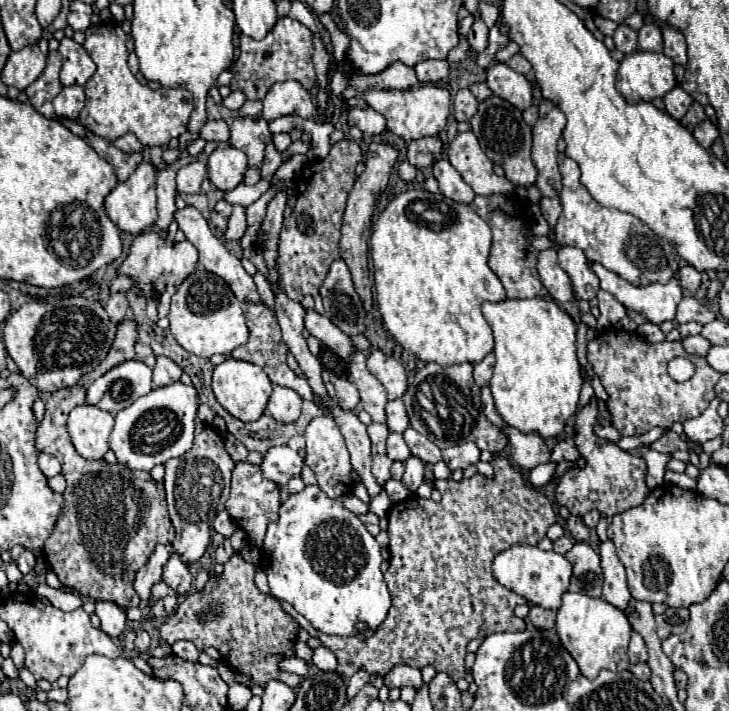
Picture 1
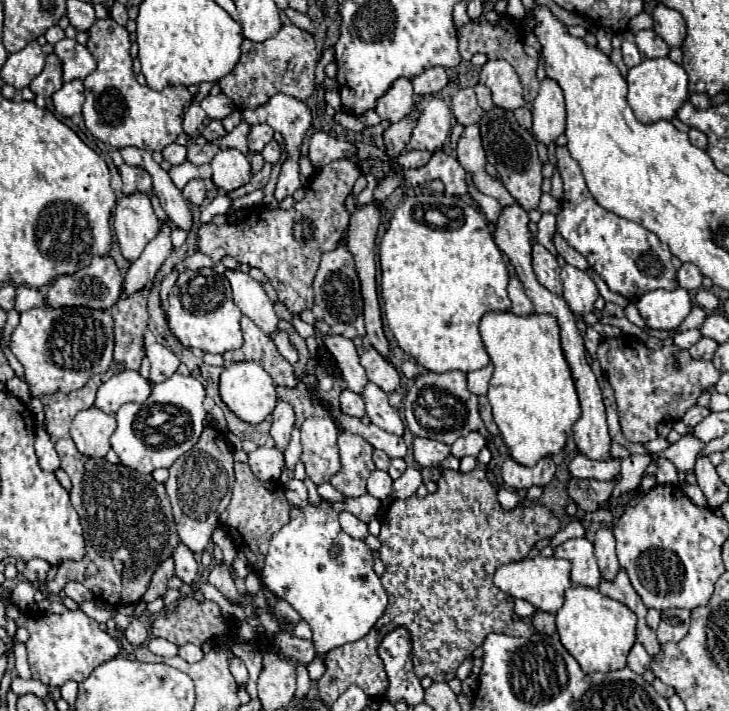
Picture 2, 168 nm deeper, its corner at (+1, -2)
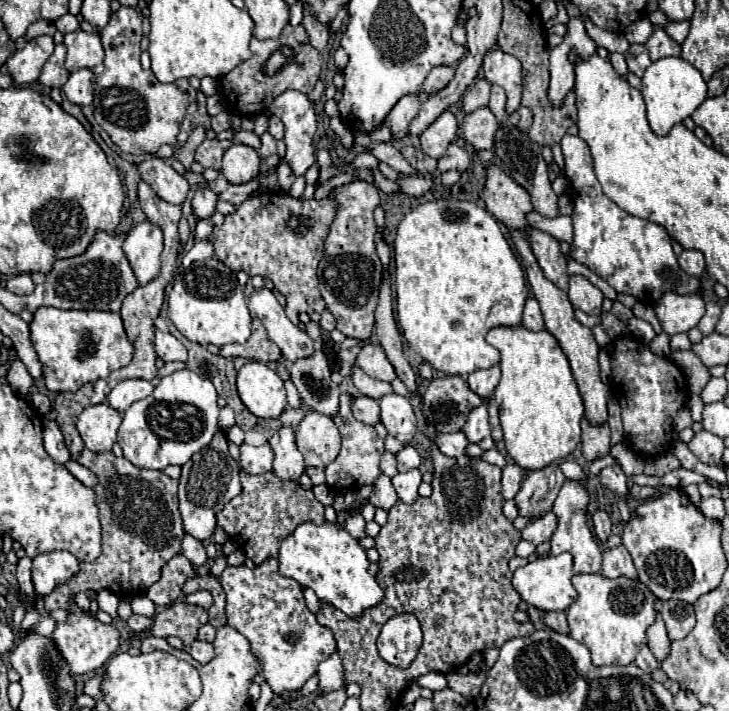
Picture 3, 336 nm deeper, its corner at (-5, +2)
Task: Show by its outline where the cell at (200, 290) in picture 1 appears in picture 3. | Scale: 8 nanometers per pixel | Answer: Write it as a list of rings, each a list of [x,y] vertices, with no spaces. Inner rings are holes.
[[[219,259],[191,263],[173,283],[169,293],[169,319],[189,339],[199,345],[245,343],[251,335],[251,315],[237,275]]]

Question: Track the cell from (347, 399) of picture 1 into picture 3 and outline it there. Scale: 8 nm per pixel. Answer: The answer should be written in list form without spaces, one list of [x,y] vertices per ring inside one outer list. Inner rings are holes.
[[[357,397],[353,403],[353,415],[357,421],[365,425],[377,425],[379,423],[379,403],[371,397]]]

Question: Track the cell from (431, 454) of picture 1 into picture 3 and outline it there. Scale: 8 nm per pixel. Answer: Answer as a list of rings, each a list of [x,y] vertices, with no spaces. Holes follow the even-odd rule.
[[[463,431],[449,433],[449,435],[439,435],[437,437],[437,447],[447,457],[461,457],[465,453],[467,445],[469,445],[469,441],[467,441]]]

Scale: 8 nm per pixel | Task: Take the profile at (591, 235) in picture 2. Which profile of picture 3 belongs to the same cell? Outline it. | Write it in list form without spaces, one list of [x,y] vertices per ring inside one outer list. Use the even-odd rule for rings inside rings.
[[[565,135],[561,147],[565,157],[565,177],[575,191],[575,207],[571,215],[575,237],[571,243],[569,259],[587,265],[617,293],[633,295],[639,303],[655,305],[669,291],[677,295],[699,293],[701,281],[687,275],[679,267],[671,247],[671,237],[667,235],[665,227],[625,213],[603,193],[593,171],[589,145],[577,135]]]

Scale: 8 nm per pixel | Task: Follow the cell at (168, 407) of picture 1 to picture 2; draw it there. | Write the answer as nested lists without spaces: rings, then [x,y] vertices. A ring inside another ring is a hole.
[[[173,373],[167,381],[153,385],[153,391],[145,403],[121,405],[121,409],[115,415],[117,429],[111,437],[111,449],[119,455],[123,465],[137,469],[139,473],[153,473],[157,467],[171,467],[177,457],[187,453],[193,447],[193,443],[197,443],[197,439],[203,431],[203,423],[205,423],[205,415],[207,415],[203,409],[203,401],[205,401],[205,389],[195,377],[191,377],[191,375],[183,377],[179,373]]]

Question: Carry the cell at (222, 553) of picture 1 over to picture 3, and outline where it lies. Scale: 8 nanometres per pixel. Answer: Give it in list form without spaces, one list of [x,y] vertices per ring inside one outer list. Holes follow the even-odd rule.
[[[269,557],[261,565],[249,569],[245,565],[227,567],[219,577],[225,591],[227,625],[235,627],[249,639],[251,651],[261,665],[273,693],[297,691],[315,675],[317,665],[335,653],[335,637],[329,627],[317,623],[315,615],[307,609],[303,587],[279,573],[279,559]]]

